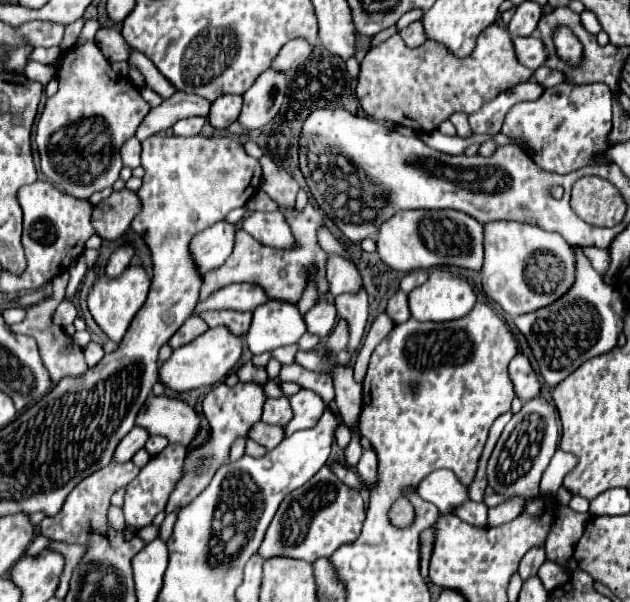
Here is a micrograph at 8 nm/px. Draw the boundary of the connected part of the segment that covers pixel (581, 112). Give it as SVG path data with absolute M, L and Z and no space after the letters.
M557 84L547 88L541 98L521 102L505 116L501 132L511 138L521 138L531 144L531 158L543 170L569 174L581 166L595 164L593 156L607 150L607 134L612 128L613 96L607 84L571 86Z

